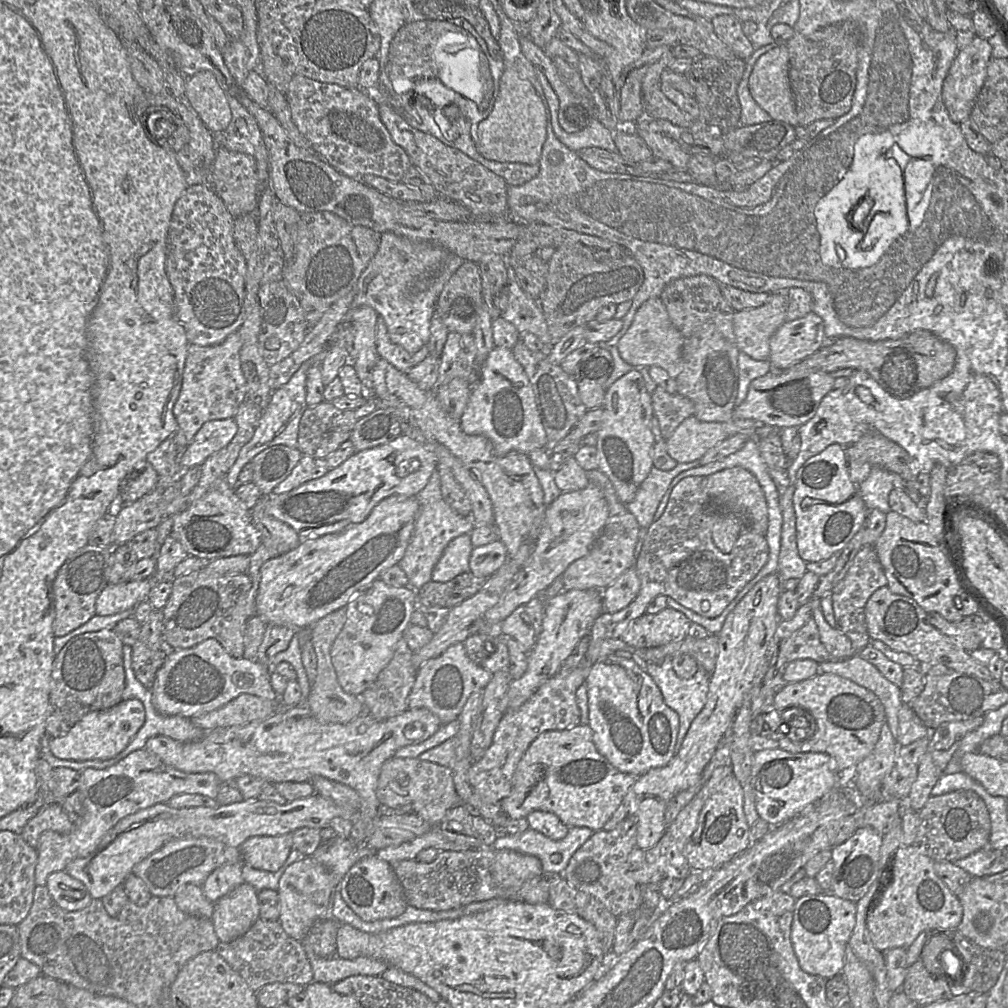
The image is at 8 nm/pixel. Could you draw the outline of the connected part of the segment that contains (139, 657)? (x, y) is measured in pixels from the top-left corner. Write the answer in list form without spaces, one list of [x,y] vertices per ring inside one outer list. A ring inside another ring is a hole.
[[[140,641],[132,646],[132,669],[144,687],[151,690],[156,672],[164,664],[167,656],[168,649],[152,650]]]

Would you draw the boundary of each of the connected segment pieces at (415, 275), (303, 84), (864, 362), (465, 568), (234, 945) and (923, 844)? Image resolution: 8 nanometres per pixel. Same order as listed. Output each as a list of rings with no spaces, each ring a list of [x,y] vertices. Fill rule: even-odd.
[[[385,232],[381,234],[377,252],[358,279],[350,309],[362,306],[374,309],[377,315],[383,319],[390,340],[411,355],[415,354],[429,340],[431,318],[436,312],[436,302],[442,289],[464,261],[436,244],[413,241],[392,232]]]
[[[293,75],[286,96],[294,124],[309,141],[313,152],[336,171],[354,179],[374,175],[392,182],[402,181],[411,161],[406,152],[391,139],[380,119],[377,103],[366,91],[320,82],[303,75]]]
[[[927,330],[915,331],[903,338],[895,340],[865,341],[852,337],[841,337],[828,340],[817,352],[801,362],[784,370],[773,370],[771,373],[781,371],[797,372],[827,372],[833,373],[839,369],[850,368],[862,370],[871,375],[890,395],[898,399],[906,399],[922,389],[929,388],[951,373],[956,361],[956,351],[952,345],[943,341]]]
[[[469,534],[451,540],[433,568],[431,581],[448,582],[459,574],[470,572],[469,561],[473,548]]]
[[[259,918],[244,935],[231,942],[220,942],[215,951],[254,991],[275,982],[304,987],[313,982],[312,965],[302,942],[292,939],[278,921]]]
[[[956,790],[929,797],[919,811],[913,845],[935,862],[955,862],[983,848],[988,843],[990,831],[991,821],[984,800],[974,791]]]

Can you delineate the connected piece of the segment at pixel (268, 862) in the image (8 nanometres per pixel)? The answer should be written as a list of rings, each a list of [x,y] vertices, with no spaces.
[[[288,833],[249,838],[238,847],[243,863],[258,870],[276,872],[293,849],[292,837],[292,833]]]

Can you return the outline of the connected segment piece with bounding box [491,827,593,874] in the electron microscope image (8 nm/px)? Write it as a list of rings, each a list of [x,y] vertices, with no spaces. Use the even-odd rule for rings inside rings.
[[[528,827],[517,834],[498,835],[491,848],[495,851],[509,849],[536,856],[541,861],[544,873],[561,874],[573,854],[592,833],[587,827],[569,827],[563,839],[552,840]]]

